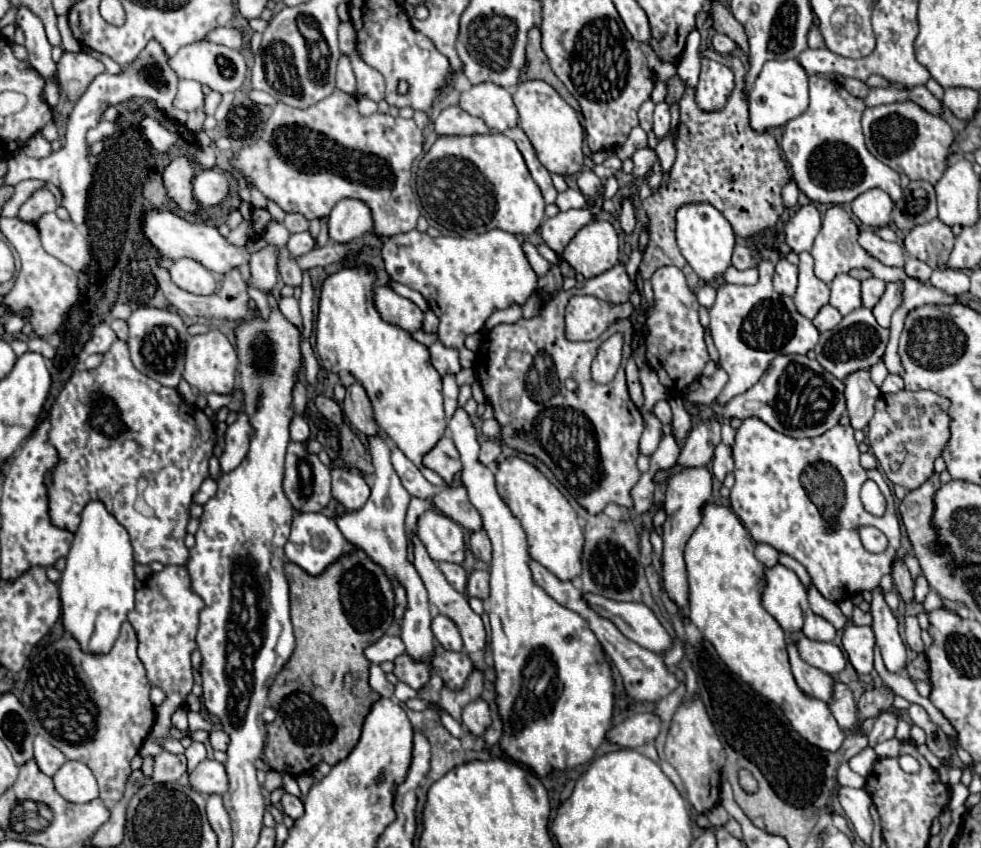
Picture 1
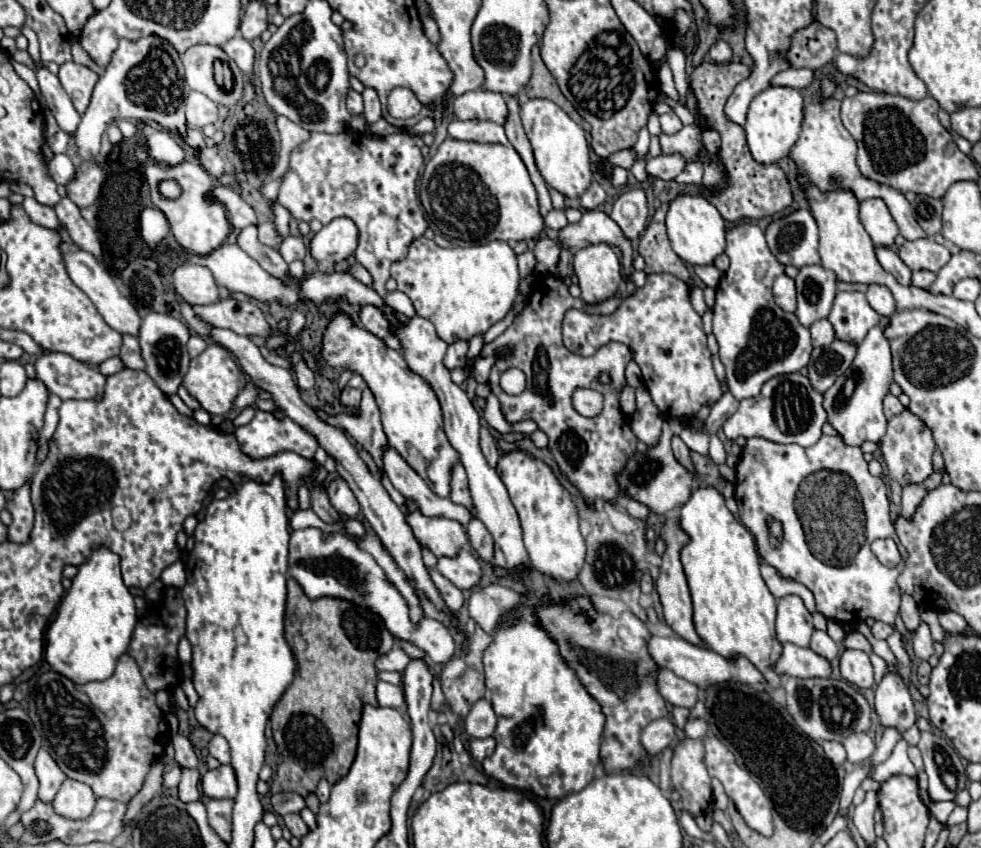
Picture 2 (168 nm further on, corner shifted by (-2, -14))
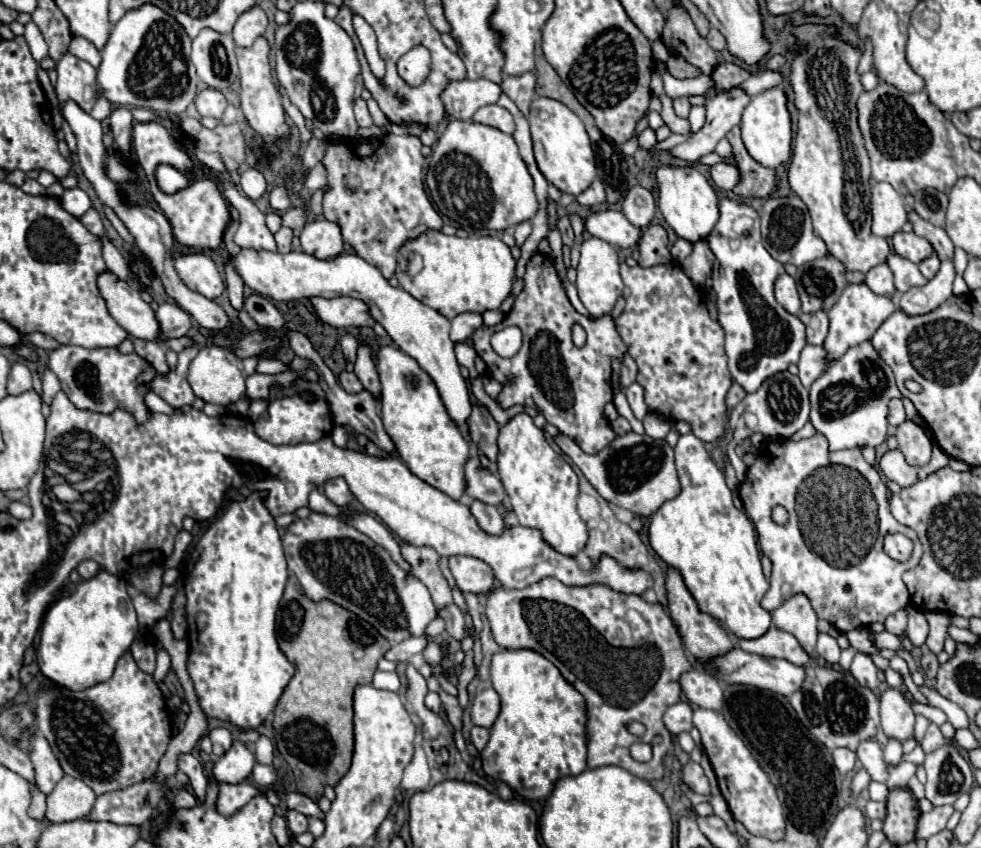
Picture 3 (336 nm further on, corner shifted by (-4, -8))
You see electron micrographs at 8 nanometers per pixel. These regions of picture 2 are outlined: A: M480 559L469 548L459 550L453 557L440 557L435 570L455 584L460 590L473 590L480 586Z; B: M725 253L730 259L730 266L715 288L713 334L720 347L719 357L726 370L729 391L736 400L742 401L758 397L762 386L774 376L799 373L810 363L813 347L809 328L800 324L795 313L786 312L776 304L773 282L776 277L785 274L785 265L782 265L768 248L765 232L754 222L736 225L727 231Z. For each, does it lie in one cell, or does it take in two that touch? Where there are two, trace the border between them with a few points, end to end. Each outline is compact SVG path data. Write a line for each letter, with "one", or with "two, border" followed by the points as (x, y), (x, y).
A: one
B: one

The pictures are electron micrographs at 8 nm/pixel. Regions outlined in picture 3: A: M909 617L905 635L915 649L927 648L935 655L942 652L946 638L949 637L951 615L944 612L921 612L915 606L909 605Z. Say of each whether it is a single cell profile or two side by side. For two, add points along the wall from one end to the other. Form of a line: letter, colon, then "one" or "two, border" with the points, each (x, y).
A: two, border (925, 613), (924, 617), (928, 625), (927, 638), (924, 643), (925, 647)

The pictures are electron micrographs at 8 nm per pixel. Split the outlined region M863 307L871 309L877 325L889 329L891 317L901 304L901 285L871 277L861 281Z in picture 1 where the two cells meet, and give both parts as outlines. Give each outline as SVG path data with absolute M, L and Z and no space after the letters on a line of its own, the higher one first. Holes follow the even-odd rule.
M871 277L861 281L861 300L863 307L871 309L876 306L884 295L887 283L884 280Z
M887 283L884 295L876 306L871 308L872 315L877 325L889 329L891 326L891 317L894 311L901 304L901 285Z

